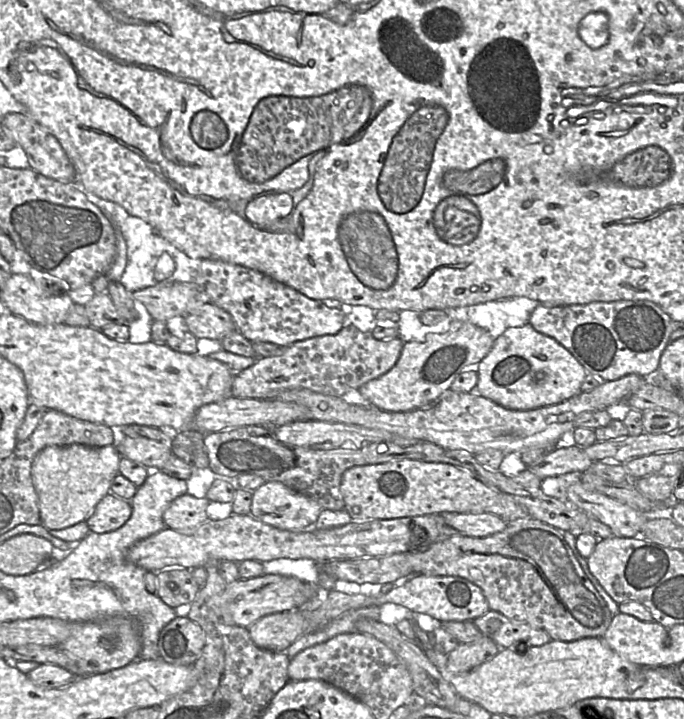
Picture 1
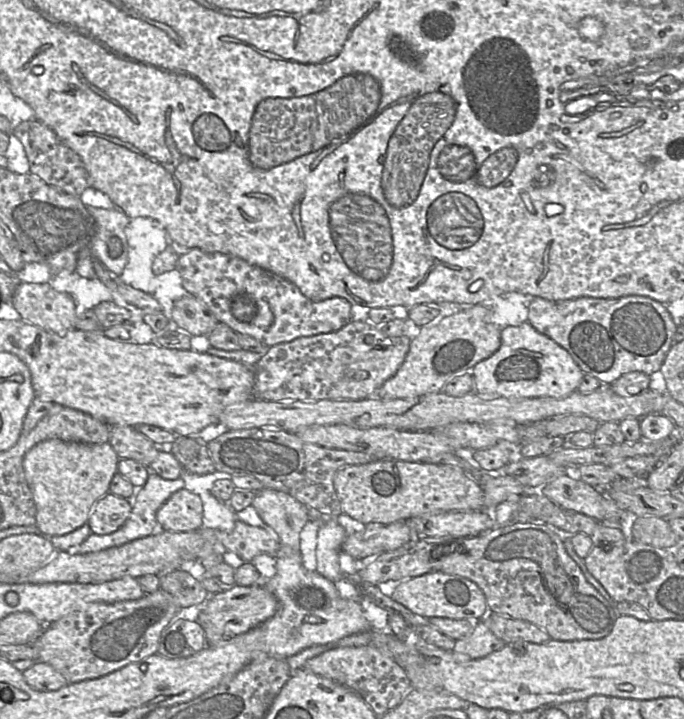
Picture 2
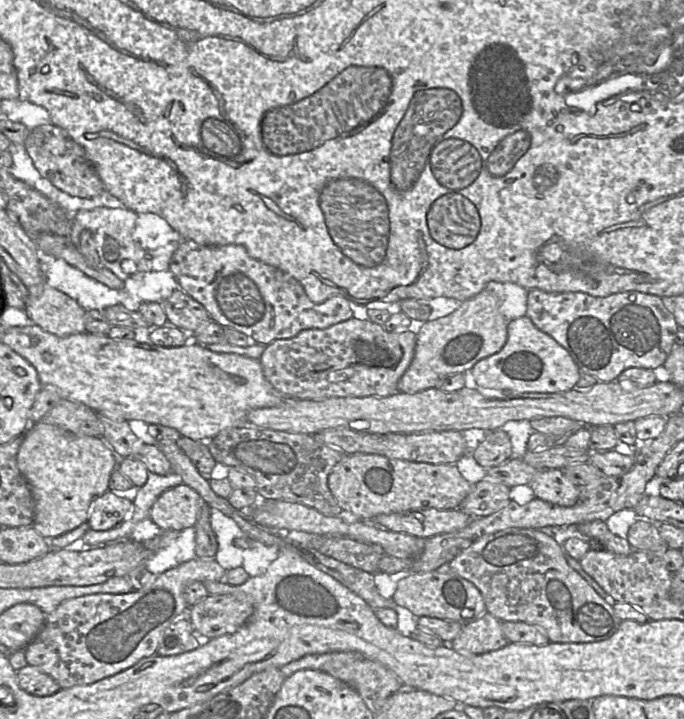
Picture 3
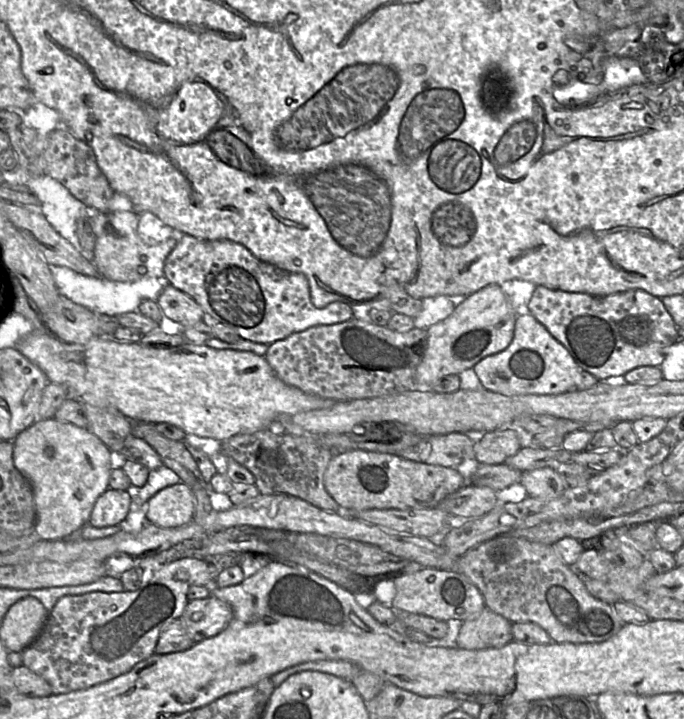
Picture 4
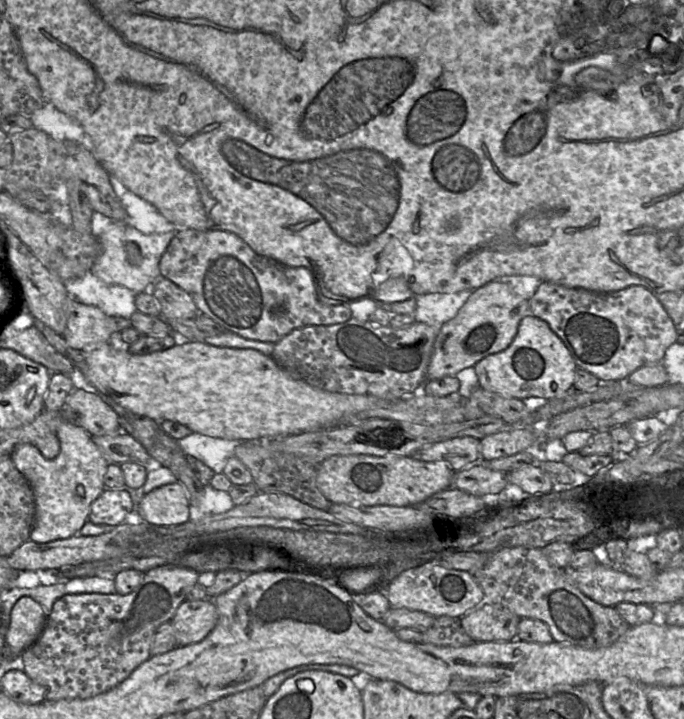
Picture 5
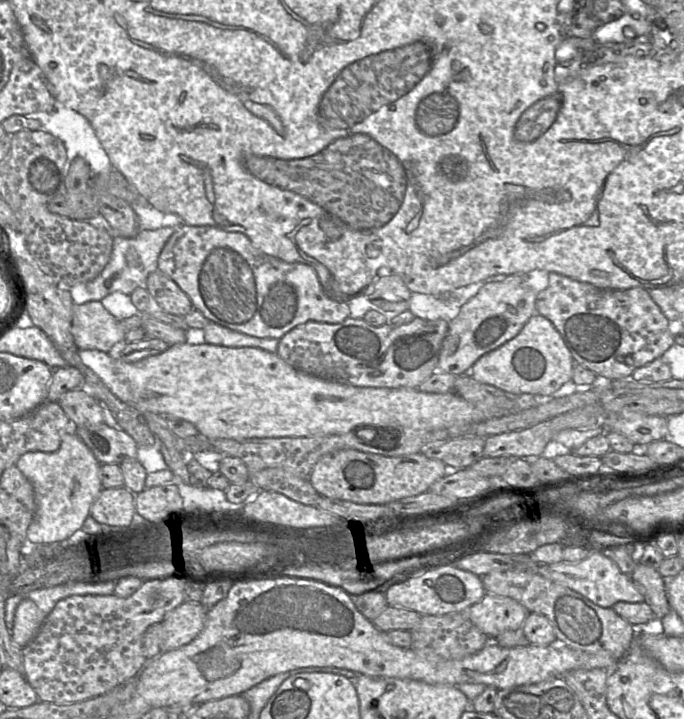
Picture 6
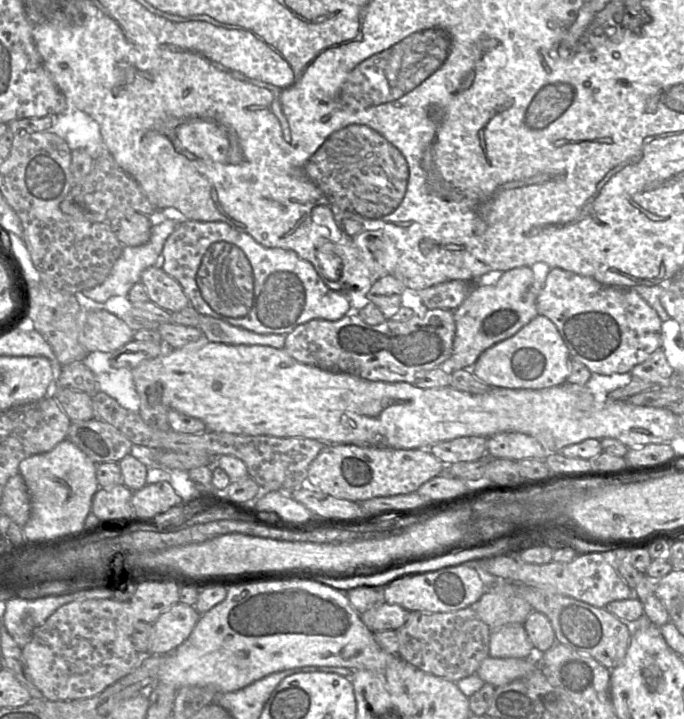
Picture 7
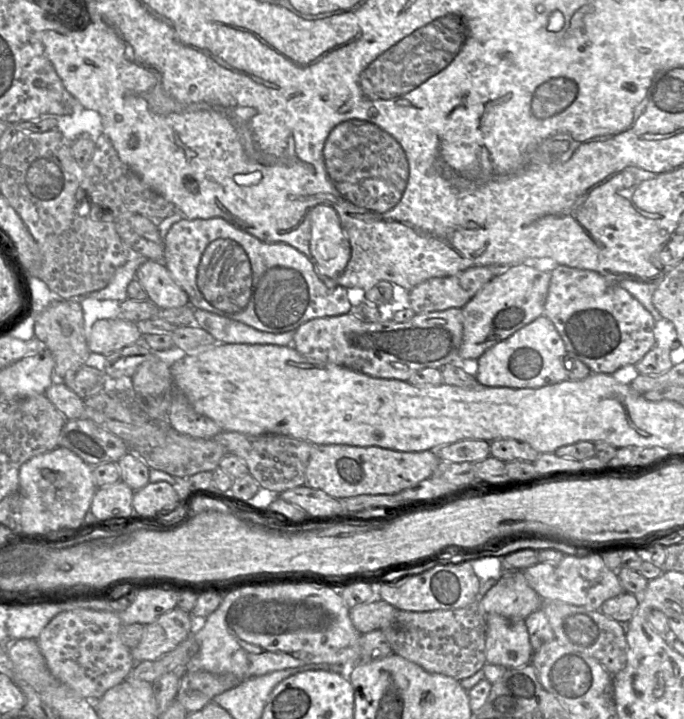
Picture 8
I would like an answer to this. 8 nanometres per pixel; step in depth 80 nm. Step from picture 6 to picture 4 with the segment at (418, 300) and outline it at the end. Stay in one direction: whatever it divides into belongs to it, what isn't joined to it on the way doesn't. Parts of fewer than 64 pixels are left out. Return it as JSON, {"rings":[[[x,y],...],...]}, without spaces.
{"rings":[[[437,295],[422,299],[422,310],[414,318],[415,327],[427,329],[444,320],[466,297],[464,295]]]}

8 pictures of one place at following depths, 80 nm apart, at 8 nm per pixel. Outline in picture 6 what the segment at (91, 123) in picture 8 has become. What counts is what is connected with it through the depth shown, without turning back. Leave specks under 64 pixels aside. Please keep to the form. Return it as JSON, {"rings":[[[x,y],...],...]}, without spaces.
{"rings":[[[57,105],[52,111],[37,112],[28,116],[38,119],[43,130],[63,142],[70,160],[76,157],[83,158],[90,167],[91,176],[108,173],[111,169],[114,169],[93,127],[82,114],[73,109]]]}

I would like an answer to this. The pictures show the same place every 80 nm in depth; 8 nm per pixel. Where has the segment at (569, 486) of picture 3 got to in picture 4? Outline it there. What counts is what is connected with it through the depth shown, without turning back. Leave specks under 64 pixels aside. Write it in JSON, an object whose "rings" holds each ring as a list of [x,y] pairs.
{"rings":[[[551,467],[522,472],[520,483],[535,498],[554,498],[568,488],[567,482]]]}

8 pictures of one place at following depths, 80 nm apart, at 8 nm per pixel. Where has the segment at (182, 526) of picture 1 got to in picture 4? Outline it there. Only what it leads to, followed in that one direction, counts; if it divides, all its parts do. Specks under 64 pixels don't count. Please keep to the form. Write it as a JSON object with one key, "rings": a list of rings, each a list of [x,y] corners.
{"rings":[[[180,481],[154,494],[147,501],[144,511],[149,523],[162,528],[173,528],[192,521],[194,508],[192,489]]]}

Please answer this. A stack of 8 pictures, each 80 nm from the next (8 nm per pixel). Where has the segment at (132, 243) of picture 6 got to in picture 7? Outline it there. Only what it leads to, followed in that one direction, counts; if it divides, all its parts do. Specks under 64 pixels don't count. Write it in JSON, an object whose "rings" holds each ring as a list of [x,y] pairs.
{"rings":[[[165,220],[152,226],[148,242],[140,246],[124,246],[107,278],[99,285],[83,290],[95,302],[105,302],[112,296],[127,296],[131,287],[140,281],[142,272],[158,265],[164,243],[179,223]]]}

